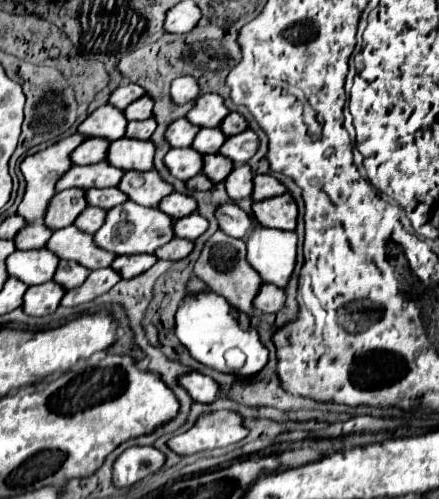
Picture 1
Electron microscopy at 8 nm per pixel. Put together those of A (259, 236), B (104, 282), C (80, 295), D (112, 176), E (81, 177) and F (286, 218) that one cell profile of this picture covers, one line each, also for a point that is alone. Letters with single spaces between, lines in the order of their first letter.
A
B C
D E
F

